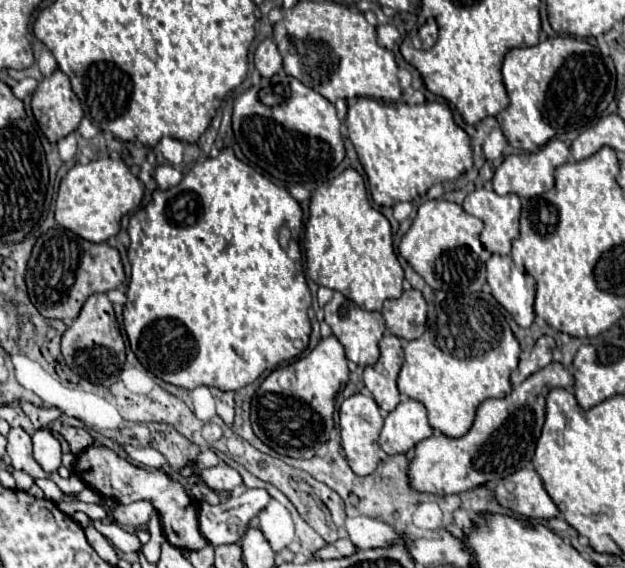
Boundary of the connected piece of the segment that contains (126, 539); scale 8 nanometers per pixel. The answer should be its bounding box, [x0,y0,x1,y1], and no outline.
[97,522,141,552]

